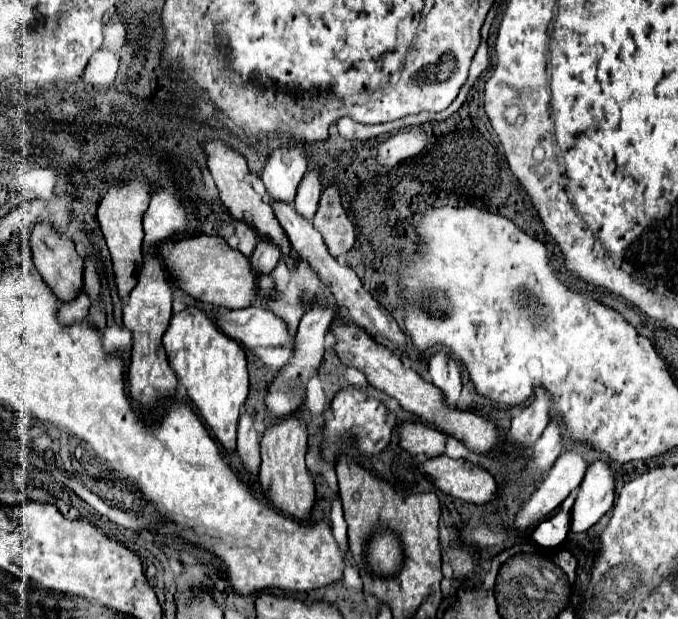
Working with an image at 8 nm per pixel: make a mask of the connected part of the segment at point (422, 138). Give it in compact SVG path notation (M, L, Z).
M411 129L411 131L399 131L395 135L391 135L387 141L383 141L379 145L379 163L381 165L395 165L399 161L405 161L405 159L411 159L415 155L419 155L429 139L433 135L421 131L421 129Z

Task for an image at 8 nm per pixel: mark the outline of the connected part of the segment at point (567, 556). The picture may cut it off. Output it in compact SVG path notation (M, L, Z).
M563 549L557 553L557 565L561 565L561 569L569 575L569 579L575 579L575 571L577 571L577 559L573 557L571 551Z

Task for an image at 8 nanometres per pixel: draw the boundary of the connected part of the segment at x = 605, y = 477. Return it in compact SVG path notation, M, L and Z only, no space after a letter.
M605 461L589 465L581 491L571 509L571 531L581 533L593 527L615 501L615 475Z

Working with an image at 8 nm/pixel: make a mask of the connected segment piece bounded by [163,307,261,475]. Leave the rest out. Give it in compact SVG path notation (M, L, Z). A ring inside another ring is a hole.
M187 307L185 311L175 313L171 317L171 323L163 335L163 347L167 351L167 357L175 375L179 377L179 383L185 387L187 397L197 407L205 423L211 427L213 435L221 441L225 449L233 451L235 433L237 433L239 457L245 463L247 471L251 475L257 475L259 463L261 463L259 433L253 427L253 417L247 411L241 413L241 407L247 399L247 387L249 387L247 357L243 347L235 339L229 339L229 335L225 335L213 323L213 319L199 307Z

